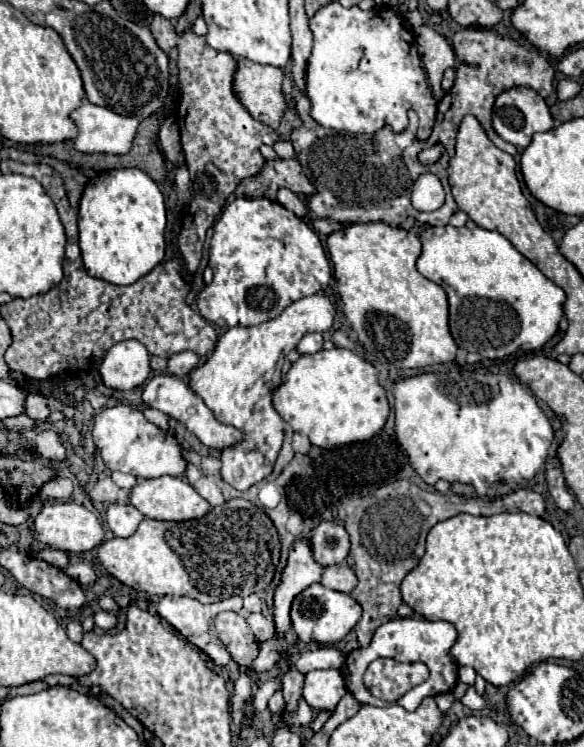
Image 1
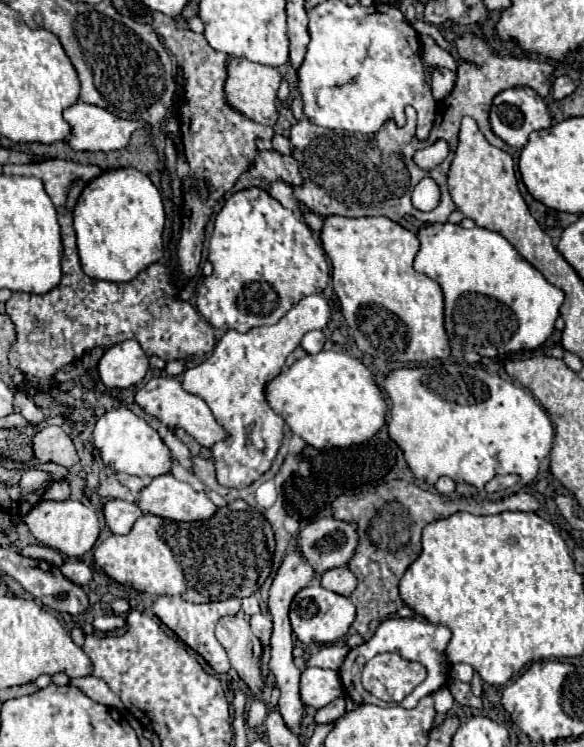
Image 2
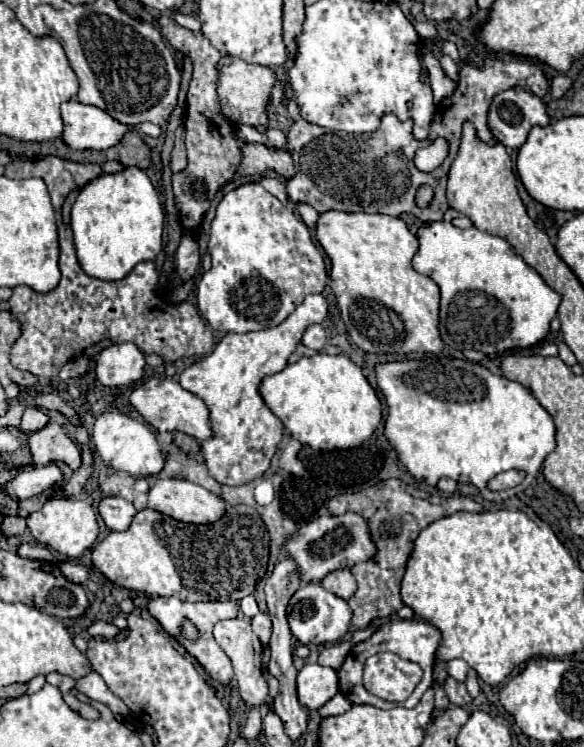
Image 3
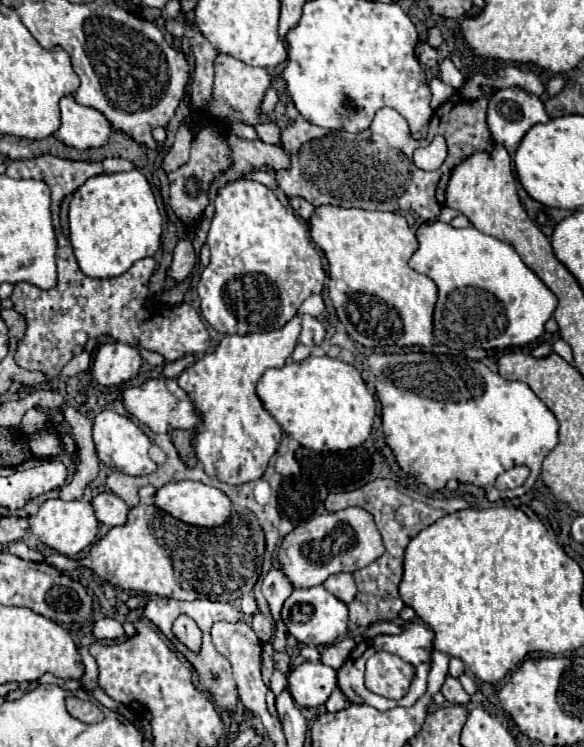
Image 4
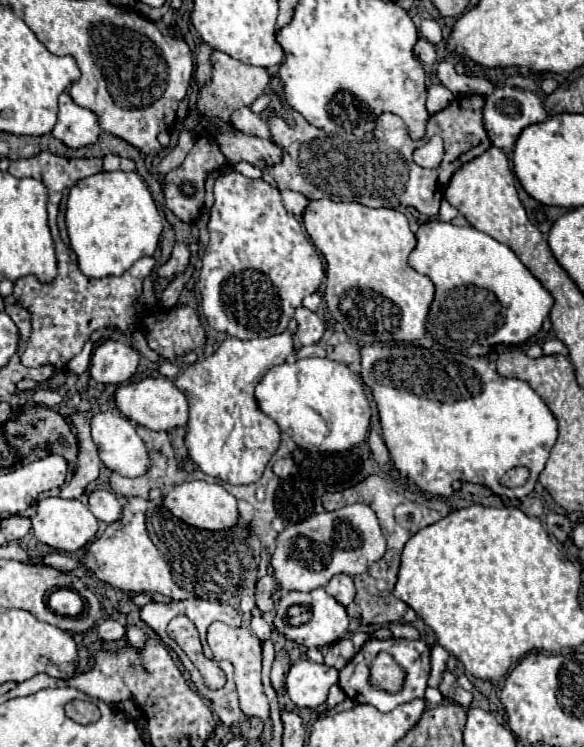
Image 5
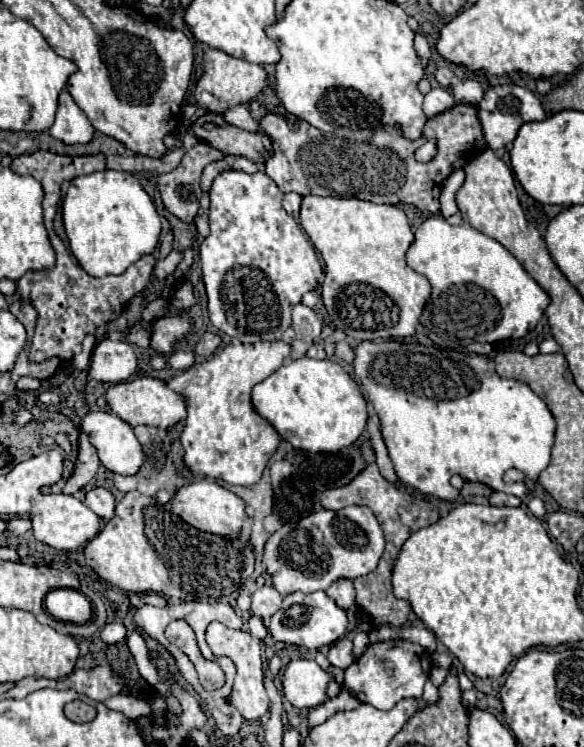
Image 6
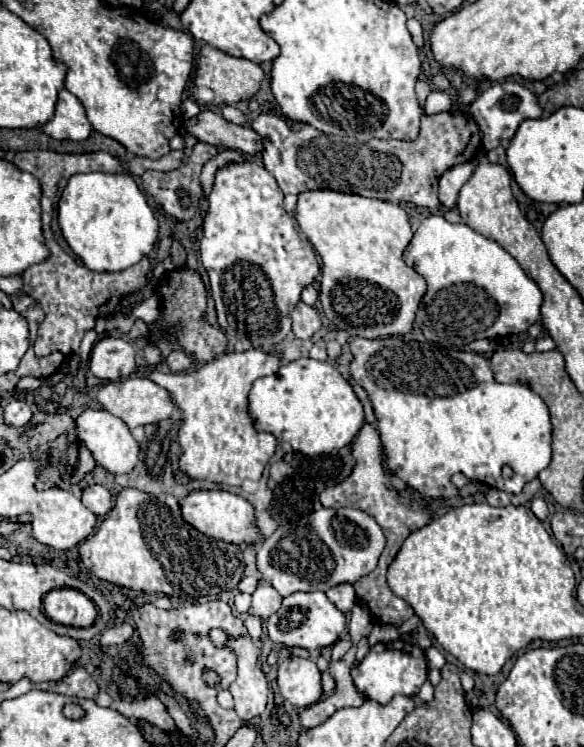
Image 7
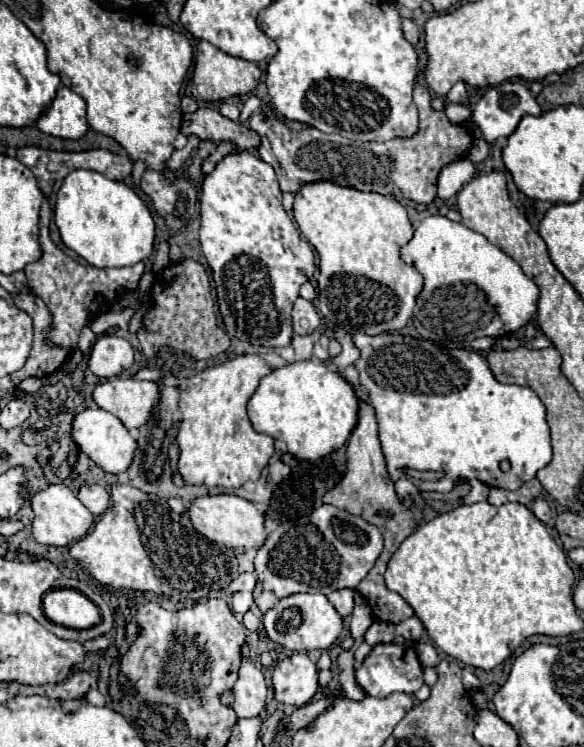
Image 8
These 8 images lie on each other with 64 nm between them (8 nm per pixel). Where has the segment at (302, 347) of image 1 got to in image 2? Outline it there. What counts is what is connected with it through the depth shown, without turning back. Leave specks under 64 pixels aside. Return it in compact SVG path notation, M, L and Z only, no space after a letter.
M312 330L308 334L304 334L302 344L300 344L308 354L318 354L324 346L324 334L320 330Z

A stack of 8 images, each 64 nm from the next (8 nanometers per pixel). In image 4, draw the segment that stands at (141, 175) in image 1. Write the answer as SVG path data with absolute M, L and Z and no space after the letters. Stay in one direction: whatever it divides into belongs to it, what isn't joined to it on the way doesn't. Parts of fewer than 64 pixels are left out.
M138 168L86 180L70 202L70 242L80 270L90 278L122 276L134 262L158 252L162 222L152 186Z

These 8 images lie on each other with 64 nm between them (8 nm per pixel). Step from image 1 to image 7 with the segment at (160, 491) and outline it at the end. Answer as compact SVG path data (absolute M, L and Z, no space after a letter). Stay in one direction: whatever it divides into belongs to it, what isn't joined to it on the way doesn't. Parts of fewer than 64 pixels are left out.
M192 490L188 496L180 500L182 516L196 530L212 536L216 540L232 542L232 544L252 544L258 540L260 530L256 526L254 508L242 496L226 492L226 490Z

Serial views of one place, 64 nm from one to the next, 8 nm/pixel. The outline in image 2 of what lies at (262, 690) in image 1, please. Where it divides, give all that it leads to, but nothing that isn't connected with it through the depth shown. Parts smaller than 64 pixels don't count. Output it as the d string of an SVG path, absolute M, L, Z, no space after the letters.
M262 696L252 698L250 708L248 708L248 724L250 724L250 728L256 728L258 724L262 724L266 720L266 714L268 714L268 708L266 708L266 702L262 700Z

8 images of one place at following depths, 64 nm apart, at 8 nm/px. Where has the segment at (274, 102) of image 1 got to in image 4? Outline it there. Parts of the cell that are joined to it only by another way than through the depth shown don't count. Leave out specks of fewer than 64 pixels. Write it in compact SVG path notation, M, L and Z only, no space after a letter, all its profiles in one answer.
M218 54L214 66L216 66L214 92L212 92L214 98L206 110L226 124L232 124L232 122L242 122L242 124L250 124L250 126L260 124L260 104L270 86L268 70L248 66L228 54Z

